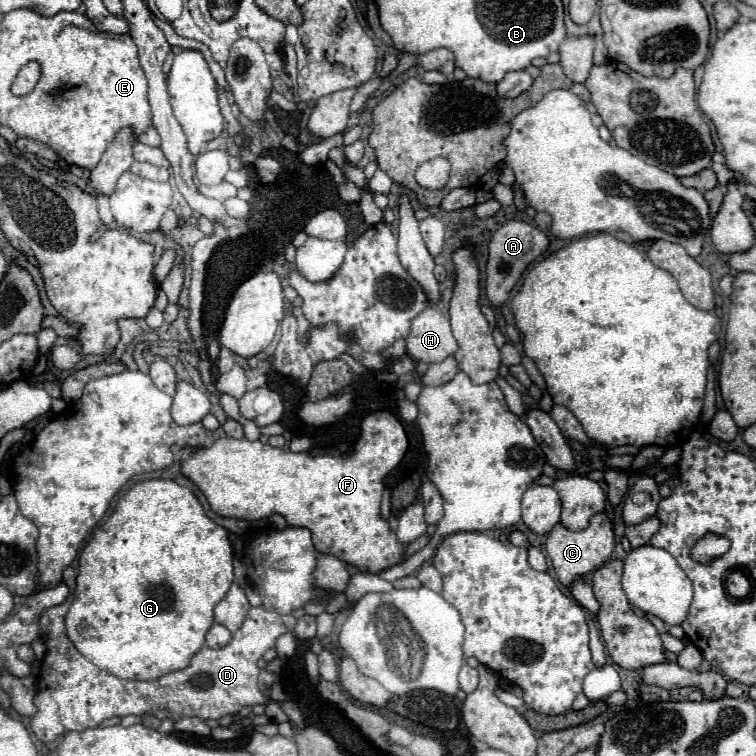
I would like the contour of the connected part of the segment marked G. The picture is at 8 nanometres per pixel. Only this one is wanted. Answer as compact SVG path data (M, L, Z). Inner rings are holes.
M150 478L150 480L136 482L132 488L128 488L122 494L122 498L116 504L116 510L110 514L110 518L104 524L100 524L96 528L96 532L92 534L92 538L86 542L86 546L82 548L82 552L78 556L78 576L76 576L74 600L72 600L70 610L66 614L68 638L74 642L78 652L82 652L82 656L86 656L92 664L96 664L98 668L102 668L102 670L106 670L106 672L110 672L118 678L156 680L156 678L160 678L168 672L186 668L190 658L200 648L204 648L204 642L206 646L206 632L214 624L214 606L226 596L232 580L234 580L234 574L232 574L232 544L230 544L230 538L228 538L228 530L218 526L214 520L210 520L206 516L206 512L202 510L202 504L194 496L194 492L188 490L186 486L176 484L174 480L164 480L164 478Z

